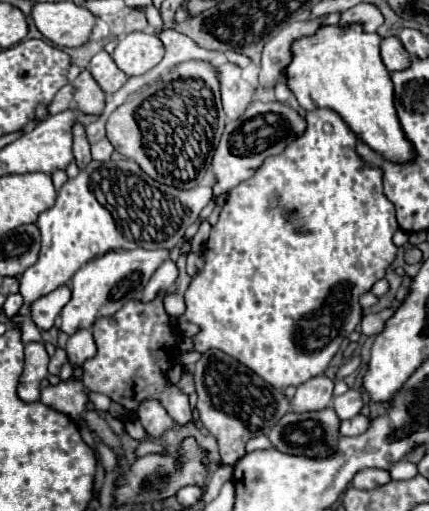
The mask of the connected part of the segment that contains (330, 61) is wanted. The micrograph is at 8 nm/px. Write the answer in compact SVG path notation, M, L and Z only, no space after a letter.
M357 22L347 26L341 26L341 24L321 26L315 34L307 38L299 38L299 42L291 44L291 62L283 68L283 76L285 76L285 84L295 94L303 110L331 108L375 152L381 152L391 162L409 162L413 158L413 148L411 148L411 142L405 138L395 114L393 82L389 78L385 64L381 62L379 42L381 42L381 36L377 32L365 32L363 26Z

